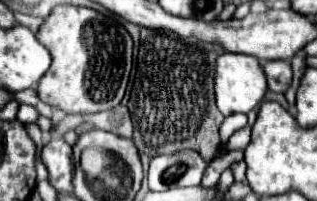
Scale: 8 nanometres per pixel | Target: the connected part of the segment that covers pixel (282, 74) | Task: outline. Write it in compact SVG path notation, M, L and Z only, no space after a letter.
M283 59L267 61L263 65L263 71L265 71L267 85L269 85L271 91L285 93L287 87L291 85L291 65L289 65L289 61L283 61Z

